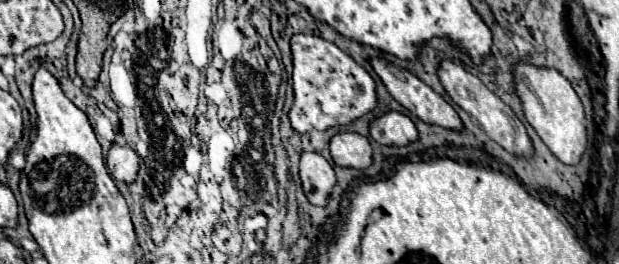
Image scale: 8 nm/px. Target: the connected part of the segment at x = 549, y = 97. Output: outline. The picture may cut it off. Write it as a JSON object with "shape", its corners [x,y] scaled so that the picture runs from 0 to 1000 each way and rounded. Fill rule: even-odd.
{"shape":[[[840,239],[834,254],[834,352],[843,375],[853,466],[885,549],[895,595],[911,625],[931,625],[947,564],[947,466],[943,466],[943,398],[931,360],[927,330],[921,322],[921,307],[908,292],[898,261]]]}

